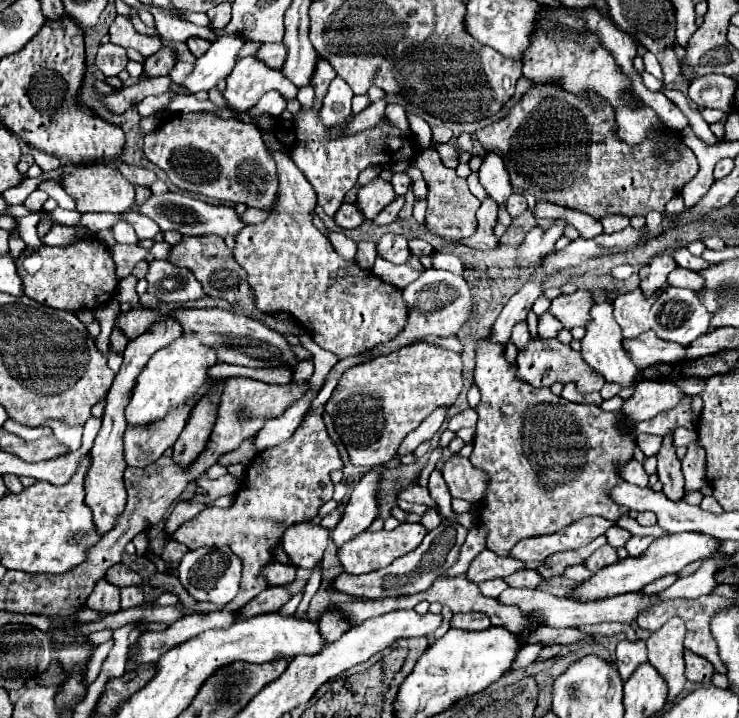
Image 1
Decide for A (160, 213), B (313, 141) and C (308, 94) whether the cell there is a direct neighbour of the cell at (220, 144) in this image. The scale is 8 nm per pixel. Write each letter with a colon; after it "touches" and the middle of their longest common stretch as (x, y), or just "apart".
A: touches (183, 192)
B: apart
C: apart

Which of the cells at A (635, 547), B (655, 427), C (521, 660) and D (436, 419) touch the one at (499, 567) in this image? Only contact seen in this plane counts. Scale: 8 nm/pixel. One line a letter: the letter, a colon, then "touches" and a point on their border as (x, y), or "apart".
A: apart
B: touches (495, 553)
C: apart
D: apart

